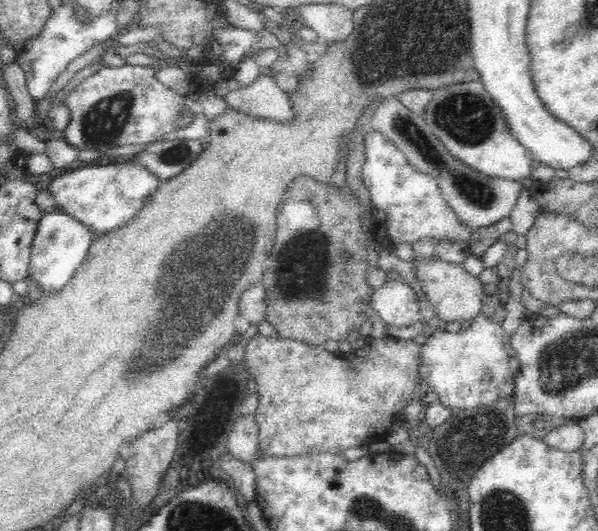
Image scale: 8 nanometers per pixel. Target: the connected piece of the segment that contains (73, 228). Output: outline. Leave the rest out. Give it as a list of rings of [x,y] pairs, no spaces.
[[[54,205],[39,221],[31,246],[28,277],[36,281],[43,291],[62,289],[84,261],[96,236],[91,225],[78,221],[77,217],[66,213],[60,205]]]

